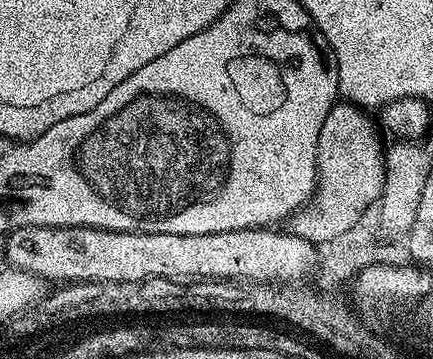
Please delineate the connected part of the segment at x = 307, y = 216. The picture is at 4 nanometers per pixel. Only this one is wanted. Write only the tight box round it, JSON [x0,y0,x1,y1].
[290,100,386,244]

